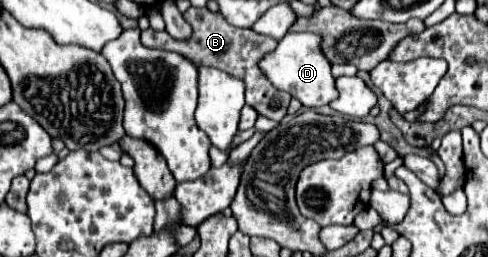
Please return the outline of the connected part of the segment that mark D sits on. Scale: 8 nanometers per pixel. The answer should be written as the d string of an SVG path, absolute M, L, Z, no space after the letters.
M287 33L279 41L277 49L259 61L259 67L277 89L299 99L301 105L309 109L329 105L337 97L335 79L331 75L331 63L321 53L319 43L321 39L315 33Z

